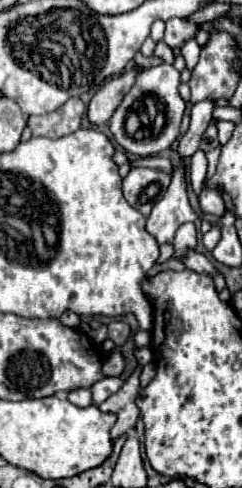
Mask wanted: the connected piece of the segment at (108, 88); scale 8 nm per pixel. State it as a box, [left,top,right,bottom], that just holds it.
[87,67,141,125]

